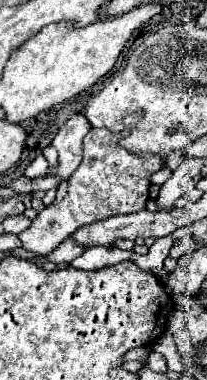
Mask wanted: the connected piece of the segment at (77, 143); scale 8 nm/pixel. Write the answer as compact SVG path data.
M75 113L55 135L53 147L59 153L59 165L55 173L61 179L69 179L69 175L75 171L75 167L81 163L81 143L83 137L89 133L91 123L83 119L83 113Z

